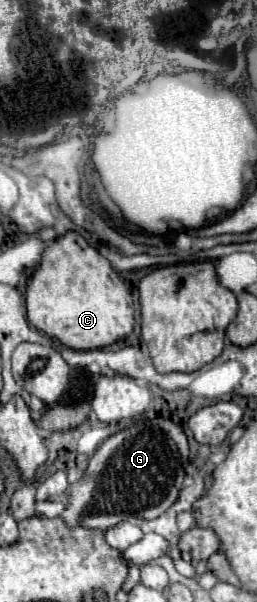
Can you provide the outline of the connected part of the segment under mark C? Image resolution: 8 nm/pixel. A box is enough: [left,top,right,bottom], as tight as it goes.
[26,231,134,349]

